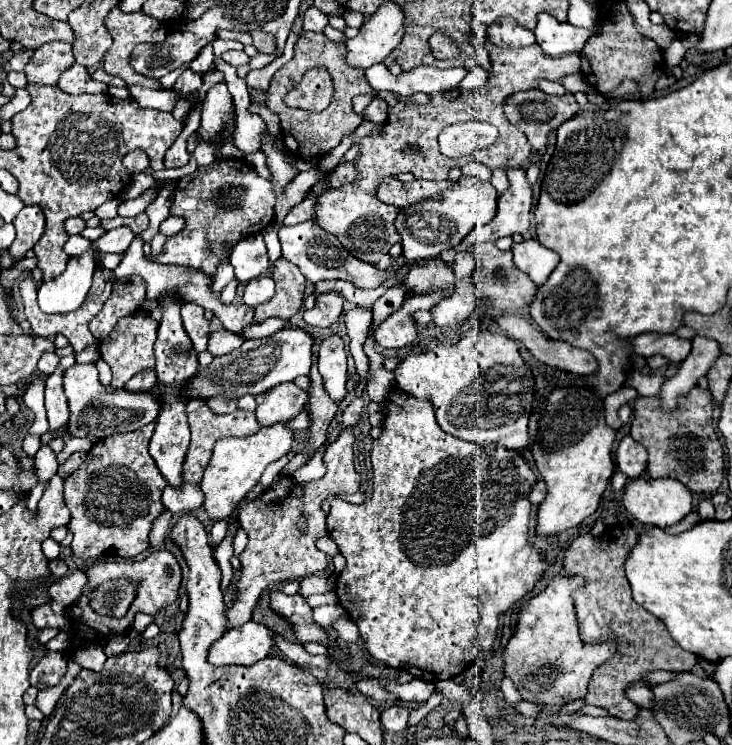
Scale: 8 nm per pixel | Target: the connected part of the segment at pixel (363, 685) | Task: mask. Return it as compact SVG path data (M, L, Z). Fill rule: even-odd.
M361 679L355 683L357 691L367 695L367 697L373 697L377 701L395 701L395 697L391 693L385 693L381 687L375 685L375 679Z

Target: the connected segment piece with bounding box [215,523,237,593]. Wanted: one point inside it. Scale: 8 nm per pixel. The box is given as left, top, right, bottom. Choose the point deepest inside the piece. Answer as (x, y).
(224, 552)

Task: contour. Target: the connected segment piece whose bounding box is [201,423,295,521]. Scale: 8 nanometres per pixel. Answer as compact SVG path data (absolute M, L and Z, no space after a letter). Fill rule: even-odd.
M287 423L263 427L259 433L243 439L235 439L235 437L219 439L213 447L213 457L201 481L201 491L205 493L203 507L209 513L209 517L217 521L233 513L239 499L243 499L259 483L259 477L263 475L267 465L283 457L293 447L293 441L295 441L295 431L289 429Z

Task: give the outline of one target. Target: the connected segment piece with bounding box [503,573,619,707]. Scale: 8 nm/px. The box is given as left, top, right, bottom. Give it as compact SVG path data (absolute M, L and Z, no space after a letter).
M559 573L539 595L521 605L515 633L503 651L503 671L511 677L523 699L547 707L563 707L563 703L583 699L593 671L617 653L619 641L615 635L593 645L581 641L573 593L583 585L583 577Z

